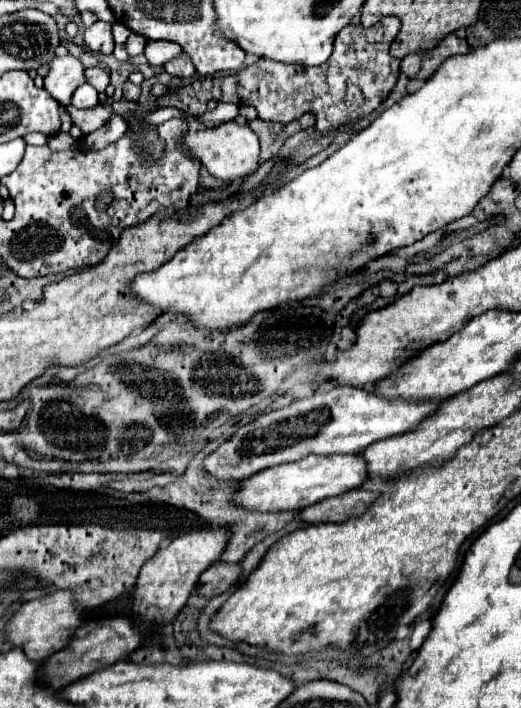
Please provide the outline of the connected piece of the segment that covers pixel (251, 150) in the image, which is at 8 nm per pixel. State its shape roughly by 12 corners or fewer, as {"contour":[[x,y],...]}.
{"contour":[[186,115],[184,153],[222,181],[258,169],[248,125]]}

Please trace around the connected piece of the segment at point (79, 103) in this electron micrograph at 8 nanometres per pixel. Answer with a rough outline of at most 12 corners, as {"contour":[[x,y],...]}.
{"contour":[[90,83],[74,91],[72,105],[90,109],[98,103],[98,91]]}

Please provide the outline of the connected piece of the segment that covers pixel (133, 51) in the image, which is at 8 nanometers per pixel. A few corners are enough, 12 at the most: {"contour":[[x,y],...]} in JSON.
{"contour":[[130,33],[126,51],[130,57],[142,55],[146,39]]}

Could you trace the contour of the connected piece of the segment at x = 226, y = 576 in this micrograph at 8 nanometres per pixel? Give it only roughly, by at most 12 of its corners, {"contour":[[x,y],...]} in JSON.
{"contour":[[214,563],[198,579],[196,593],[216,597],[240,575],[240,565]]}

